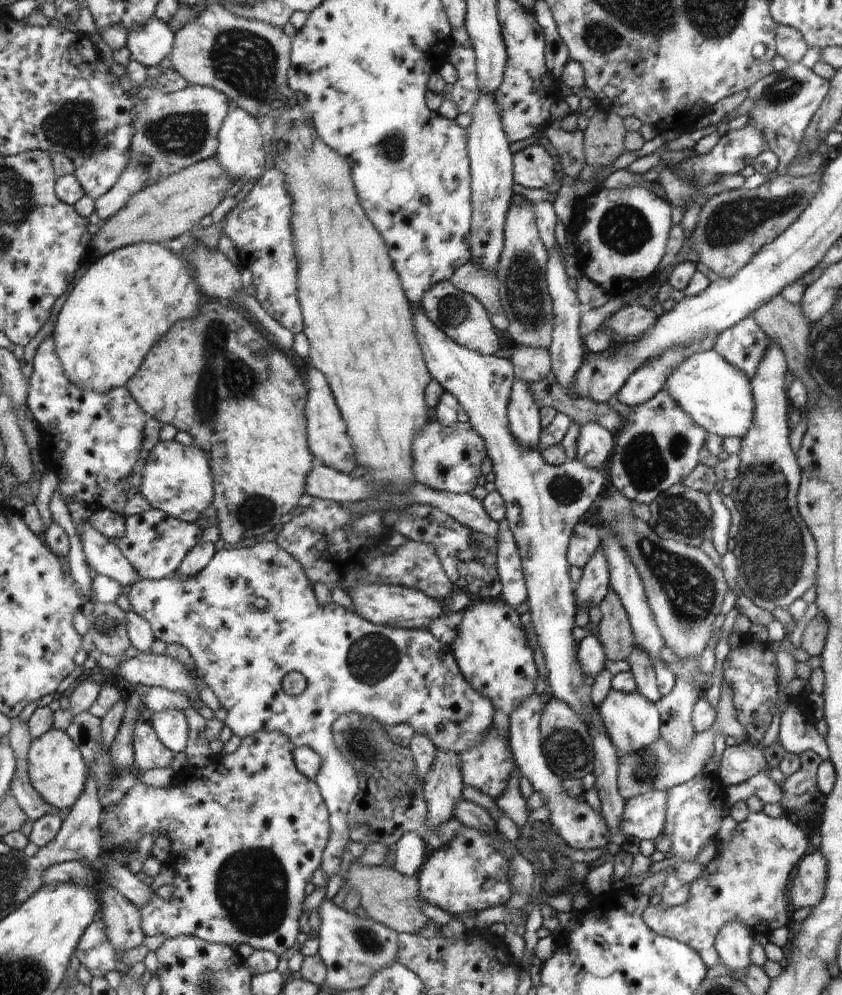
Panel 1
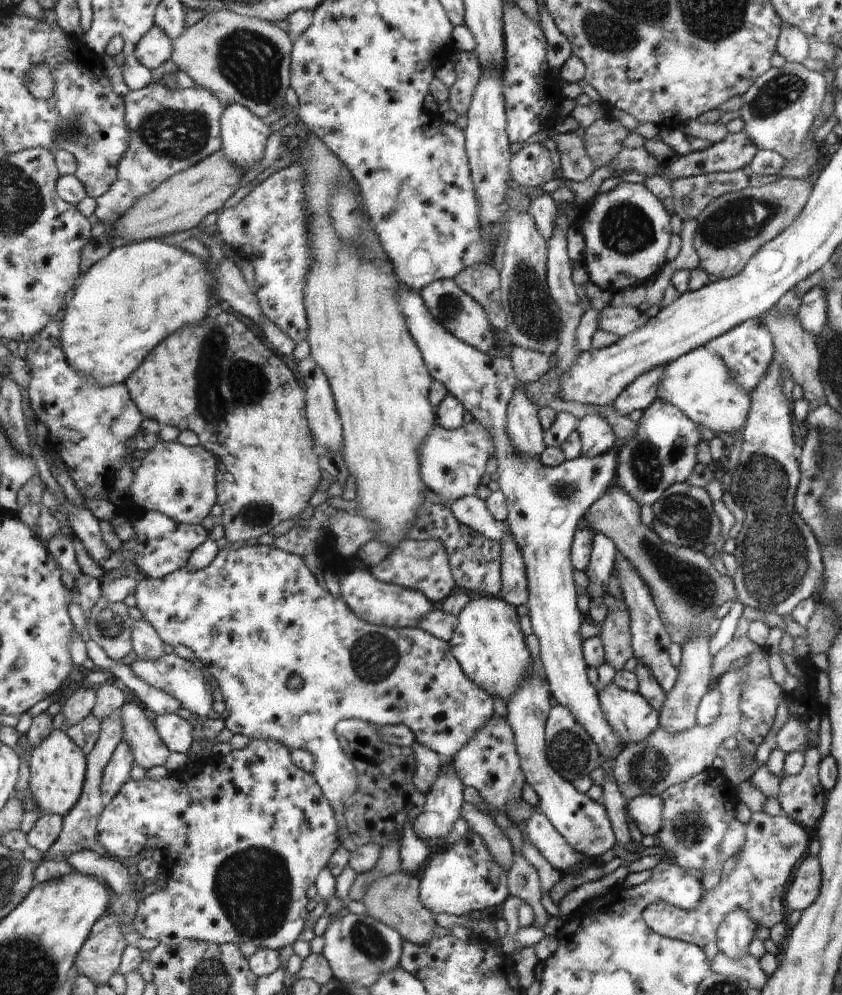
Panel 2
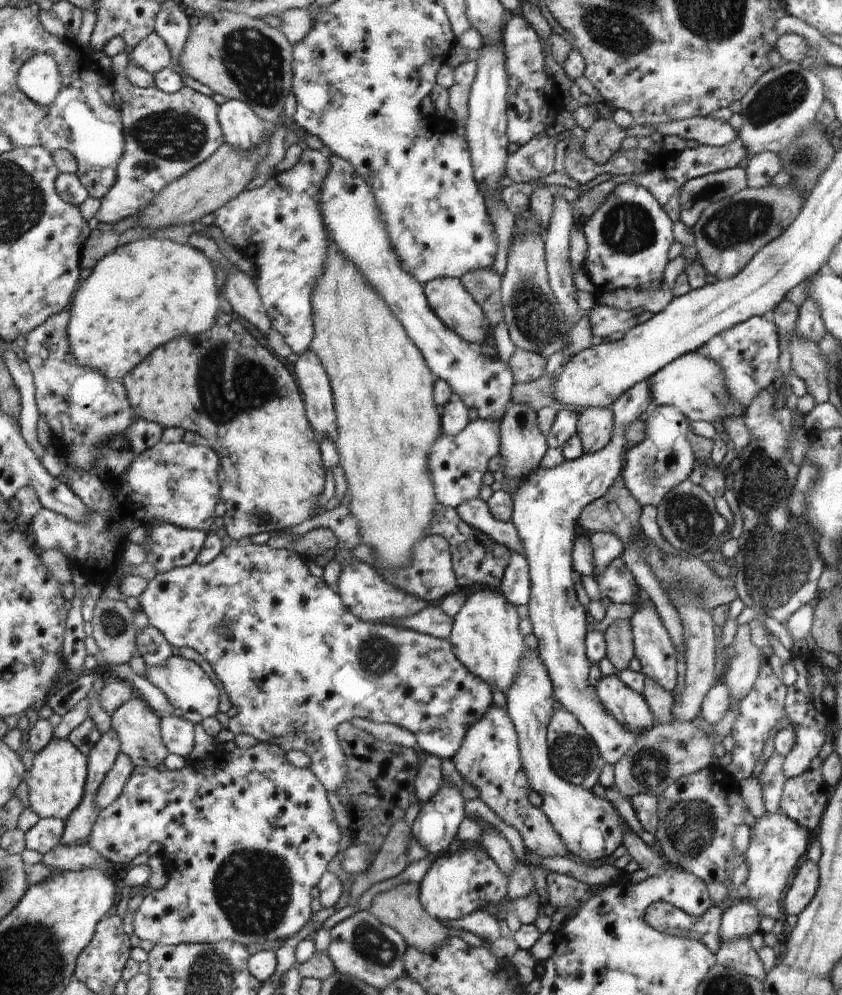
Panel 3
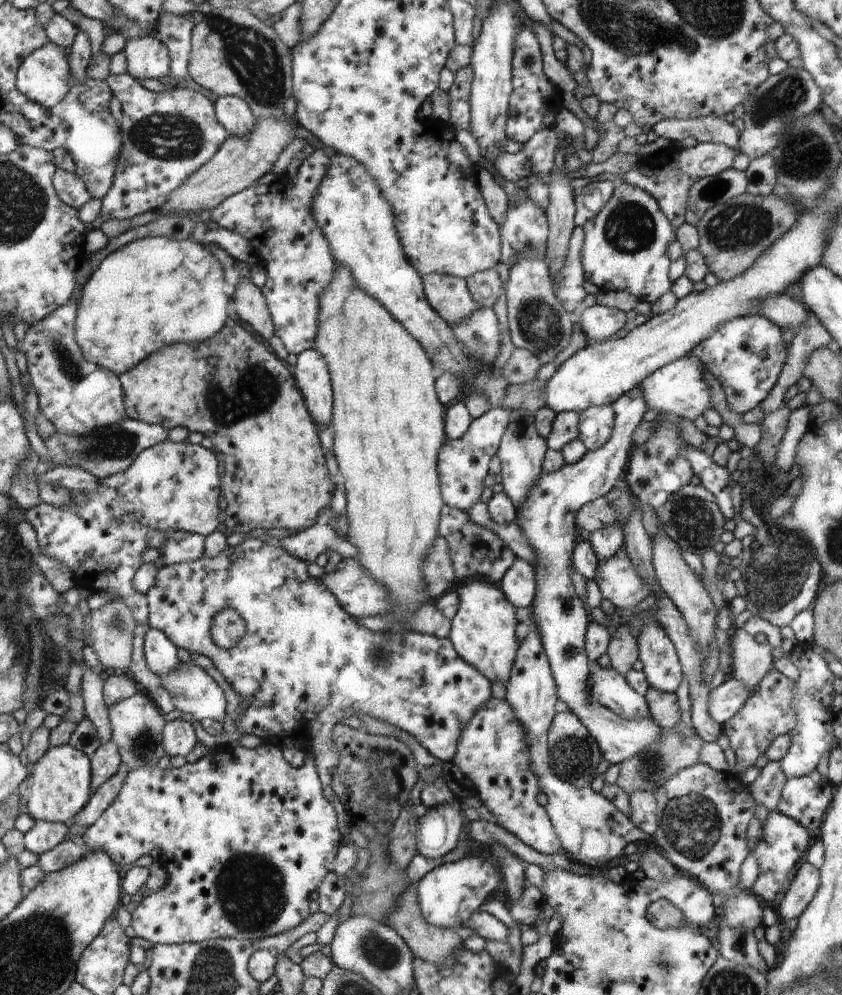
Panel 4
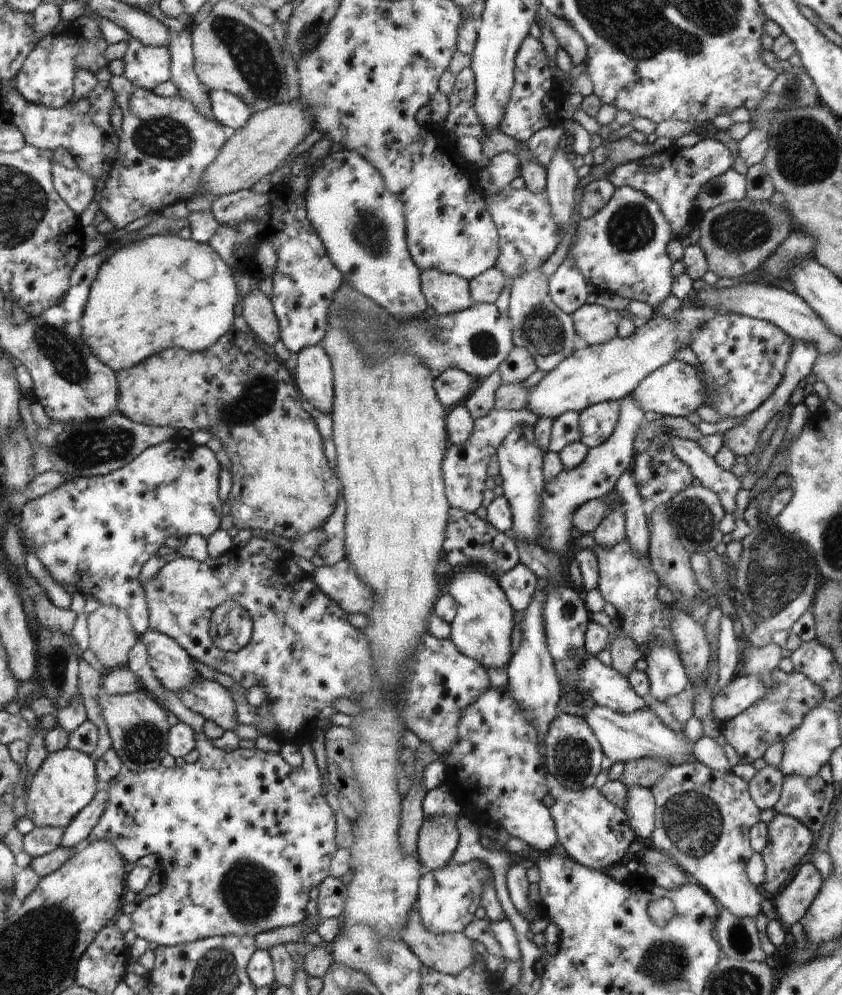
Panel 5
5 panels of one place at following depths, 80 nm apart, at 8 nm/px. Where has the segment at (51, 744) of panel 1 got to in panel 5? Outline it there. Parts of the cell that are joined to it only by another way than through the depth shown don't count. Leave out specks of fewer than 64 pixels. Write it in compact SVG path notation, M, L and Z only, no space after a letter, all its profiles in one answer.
M68 746L52 753L42 768L33 776L26 796L28 817L41 826L67 829L92 804L99 792L99 768L95 757Z

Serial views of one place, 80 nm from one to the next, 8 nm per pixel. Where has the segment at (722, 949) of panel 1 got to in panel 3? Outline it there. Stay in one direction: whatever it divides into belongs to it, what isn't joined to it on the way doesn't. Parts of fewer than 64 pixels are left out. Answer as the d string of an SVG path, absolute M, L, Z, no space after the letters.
M738 901L722 914L722 928L719 939L721 944L732 943L735 940L750 939L759 931L759 912L752 902Z

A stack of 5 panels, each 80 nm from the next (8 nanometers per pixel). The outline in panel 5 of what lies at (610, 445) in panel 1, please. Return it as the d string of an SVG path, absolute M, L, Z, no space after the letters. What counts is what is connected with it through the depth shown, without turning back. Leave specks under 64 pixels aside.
M604 401L579 413L582 442L589 449L606 443L615 432L620 412L619 401Z

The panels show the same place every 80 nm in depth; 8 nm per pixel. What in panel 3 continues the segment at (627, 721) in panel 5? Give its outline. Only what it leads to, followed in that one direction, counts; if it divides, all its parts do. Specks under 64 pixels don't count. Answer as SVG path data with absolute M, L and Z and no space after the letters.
M650 379L636 383L634 387L628 390L624 395L620 395L610 409L614 412L614 436L611 442L603 448L602 451L595 453L584 453L579 459L564 461L554 468L547 469L540 466L536 467L527 478L522 480L515 491L510 492L512 495L513 511L511 514L512 524L520 537L522 546L525 550L528 564L530 564L531 575L531 602L528 603L529 618L532 622L532 630L538 638L538 653L545 664L555 691L555 700L560 701L564 709L576 716L579 724L583 725L586 731L594 738L599 747L599 755L604 757L604 763L616 764L628 751L638 742L642 733L634 733L618 722L611 713L600 704L599 695L597 695L594 686L588 680L590 672L590 662L586 660L584 654L584 636L586 634L586 612L582 604L576 598L574 592L574 580L572 580L572 559L570 556L574 538L576 538L576 522L583 512L583 508L588 504L594 503L596 499L607 494L612 482L616 482L618 474L622 470L622 456L624 456L624 446L626 446L627 428L642 414L648 412L652 407L651 382Z

